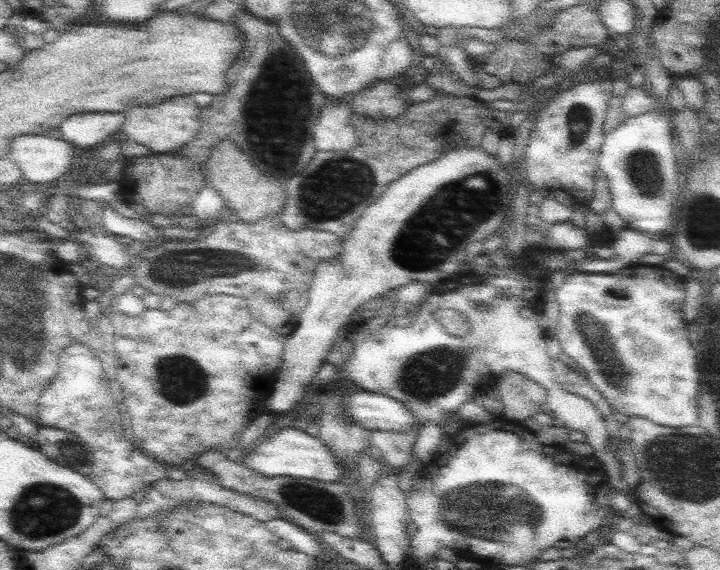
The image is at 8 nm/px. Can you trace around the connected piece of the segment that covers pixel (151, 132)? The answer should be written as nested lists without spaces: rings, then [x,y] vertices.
[[[178,95],[150,106],[136,106],[126,110],[121,131],[131,142],[148,146],[153,153],[164,156],[192,142],[201,127],[201,108],[193,95]]]

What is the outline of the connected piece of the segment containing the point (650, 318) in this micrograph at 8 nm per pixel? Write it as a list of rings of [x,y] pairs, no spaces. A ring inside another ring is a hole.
[[[628,266],[616,274],[608,273],[568,273],[562,286],[555,290],[552,298],[559,303],[559,319],[555,337],[561,342],[563,352],[572,358],[586,373],[589,383],[606,398],[606,401],[616,410],[630,417],[642,417],[651,419],[652,422],[678,429],[686,426],[698,425],[700,412],[698,410],[698,398],[700,398],[700,372],[698,372],[698,356],[696,348],[688,341],[687,323],[683,313],[683,300],[686,296],[687,281],[684,278],[670,272],[664,266]]]

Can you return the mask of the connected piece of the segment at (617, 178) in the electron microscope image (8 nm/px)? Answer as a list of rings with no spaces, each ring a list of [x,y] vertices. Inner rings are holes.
[[[662,105],[650,110],[646,114],[641,114],[635,117],[628,117],[616,130],[605,135],[605,139],[601,148],[600,156],[598,156],[598,162],[600,162],[600,170],[606,173],[609,180],[611,195],[612,195],[612,207],[618,212],[621,218],[626,222],[626,226],[630,226],[633,229],[644,230],[644,232],[664,232],[666,228],[672,226],[672,220],[674,220],[674,206],[676,202],[680,202],[678,198],[678,190],[682,190],[682,176],[681,168],[683,163],[678,154],[675,145],[672,143],[674,138],[674,121],[673,114],[668,112]]]

